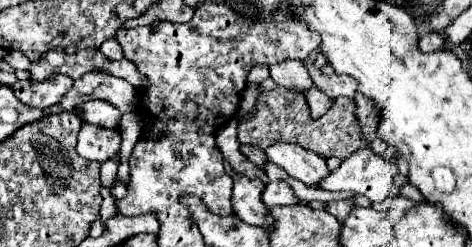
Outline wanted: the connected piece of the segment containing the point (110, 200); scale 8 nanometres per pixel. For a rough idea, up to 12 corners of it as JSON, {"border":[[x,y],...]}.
{"border":[[102,186],[104,198],[100,208],[100,218],[106,222],[110,216],[116,216],[116,198],[112,188]]}

